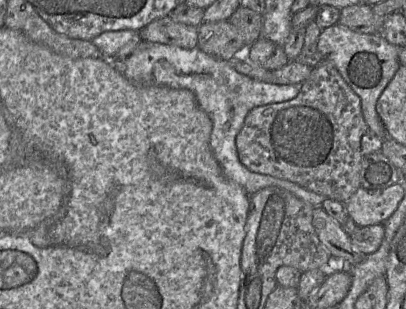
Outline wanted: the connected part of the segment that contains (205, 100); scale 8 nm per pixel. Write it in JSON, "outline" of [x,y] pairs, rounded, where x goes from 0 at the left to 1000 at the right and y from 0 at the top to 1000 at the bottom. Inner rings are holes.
{"outline":[[[337,110],[333,113],[333,126],[293,159],[281,181],[281,210],[318,262],[333,272],[352,278],[401,275],[431,288],[461,288],[478,301],[488,337],[522,388],[525,414],[517,440],[517,479],[530,515],[537,521],[552,566],[591,599],[611,631],[618,634],[648,608],[677,602],[717,621],[732,641],[754,657],[768,660],[776,670],[791,670],[796,654],[796,641],[791,634],[768,628],[754,612],[746,612],[714,586],[616,553],[589,518],[581,479],[581,443],[599,411],[606,375],[621,353],[655,337],[719,324],[736,304],[739,278],[682,275],[643,265],[584,233],[567,197],[525,184],[500,168],[488,152],[456,159],[429,146],[357,133],[350,129]]]}

